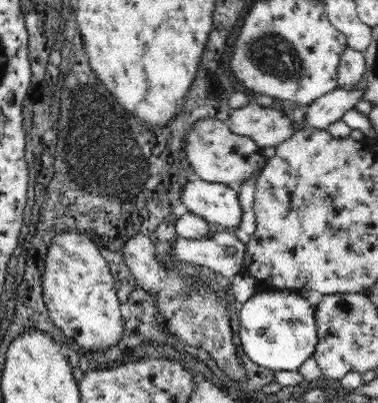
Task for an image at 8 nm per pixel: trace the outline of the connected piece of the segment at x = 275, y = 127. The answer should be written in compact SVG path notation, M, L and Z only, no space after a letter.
M251 102L245 108L237 108L229 116L229 130L235 136L249 138L263 152L271 152L275 146L293 138L293 122L273 108L261 108Z

